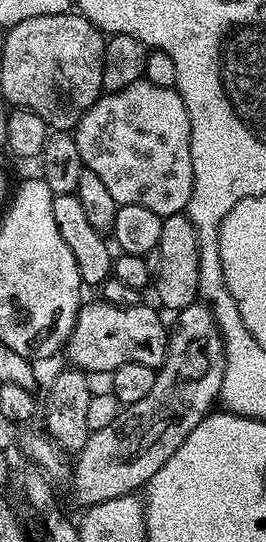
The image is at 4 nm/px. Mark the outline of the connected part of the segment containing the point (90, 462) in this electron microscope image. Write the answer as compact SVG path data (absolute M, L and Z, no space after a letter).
M202 302L193 303L182 309L178 316L176 332L170 333L167 353L161 367L156 371L153 390L149 390L149 394L141 398L141 402L126 405L116 420L109 422L101 430L92 432L85 446L74 457L69 484L75 487L75 496L83 506L138 493L181 446L181 442L184 442L190 431L212 411L211 403L219 400L223 381L225 340L217 327L216 317L212 309L210 312Z

